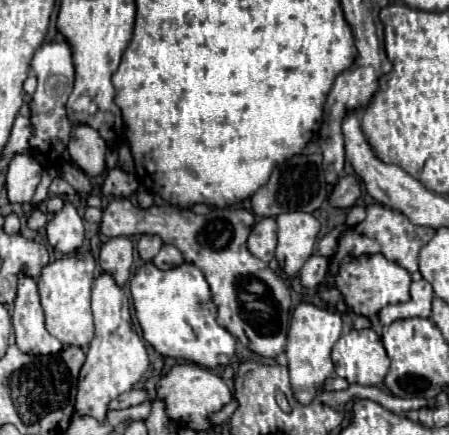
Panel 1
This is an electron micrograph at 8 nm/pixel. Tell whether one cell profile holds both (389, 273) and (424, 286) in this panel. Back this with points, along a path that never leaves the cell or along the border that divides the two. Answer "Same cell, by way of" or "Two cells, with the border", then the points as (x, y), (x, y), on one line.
Two cells, with the border (376, 318), (378, 313), (383, 308), (386, 308), (387, 306), (393, 304), (407, 302), (407, 300), (410, 300), (410, 285), (412, 284), (412, 282)

